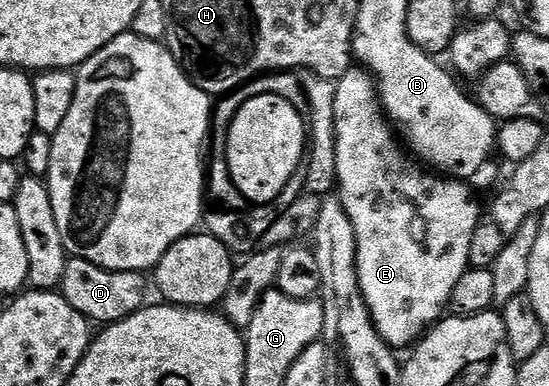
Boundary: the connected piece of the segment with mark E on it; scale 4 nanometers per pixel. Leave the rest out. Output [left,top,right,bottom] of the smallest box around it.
[335,66,483,350]

